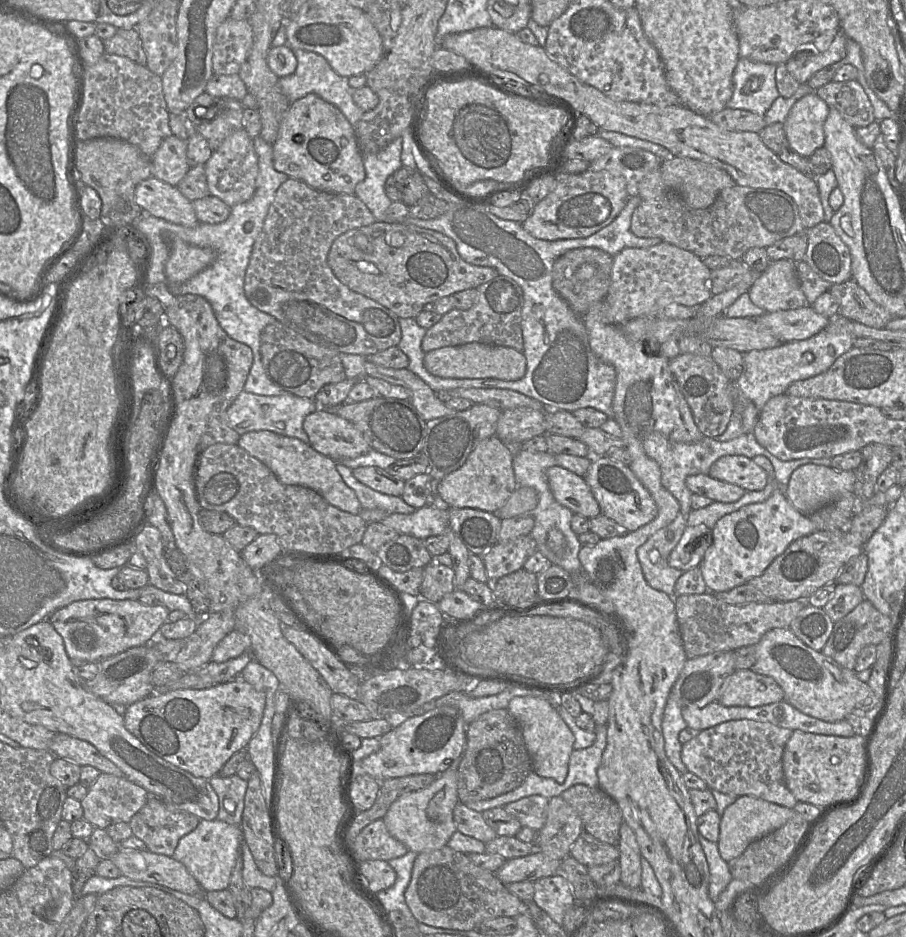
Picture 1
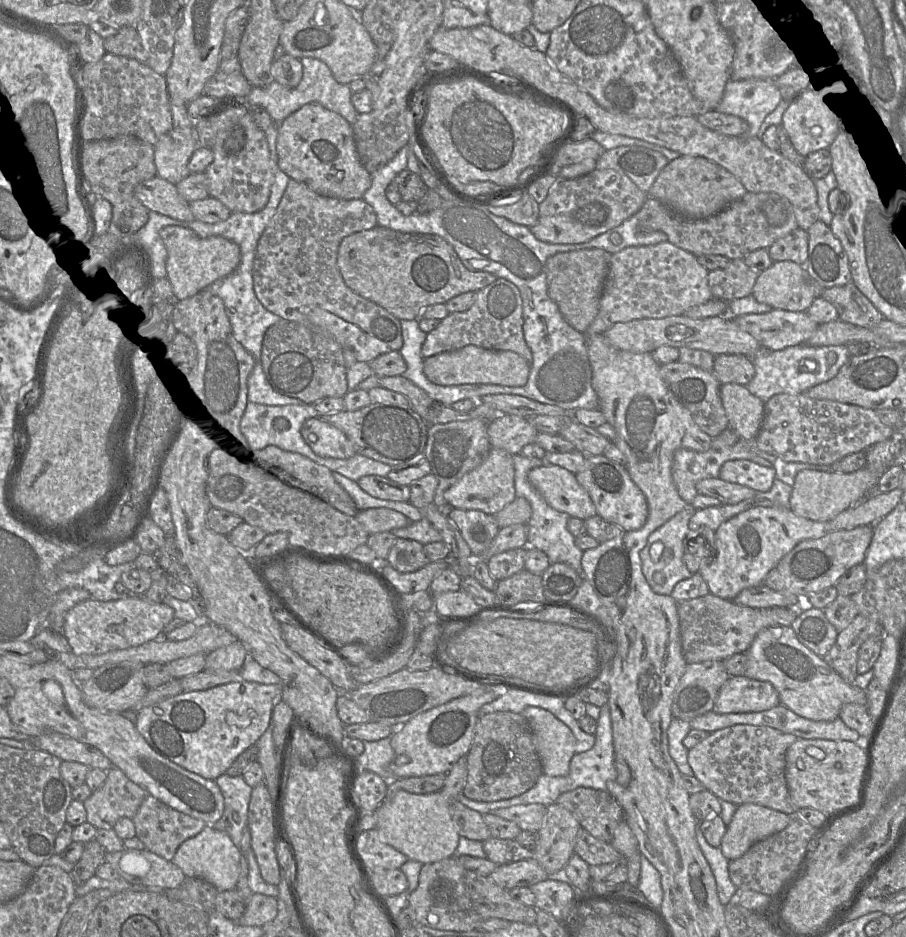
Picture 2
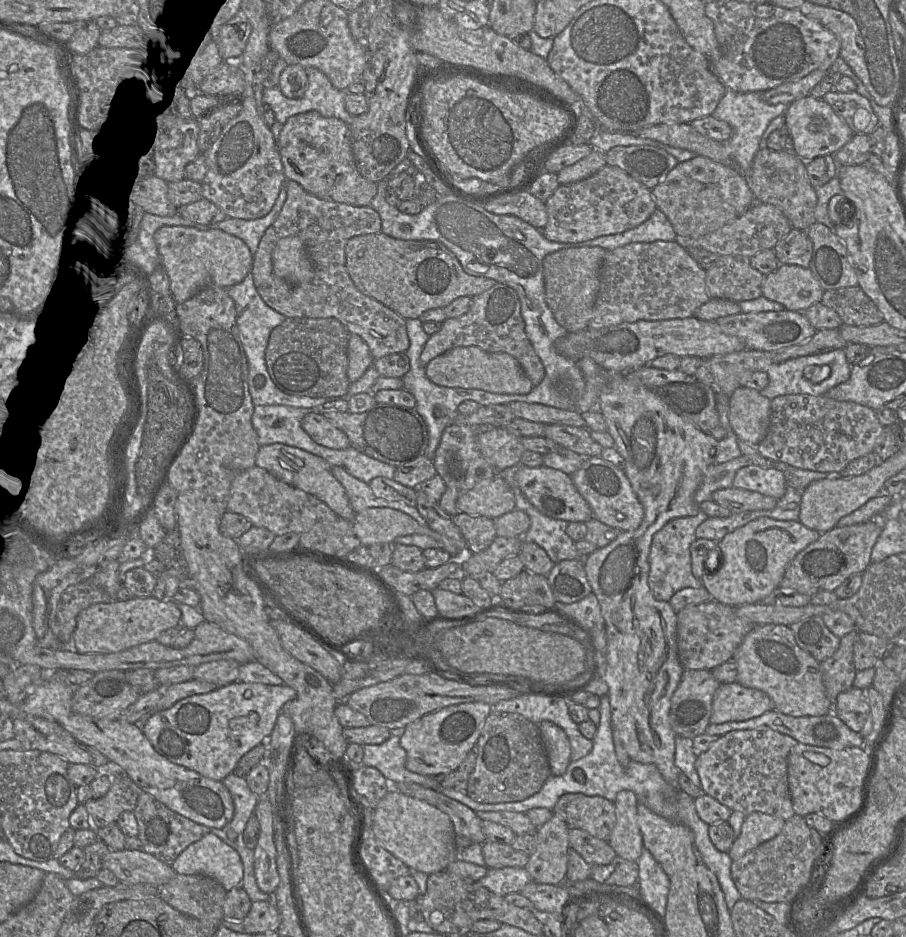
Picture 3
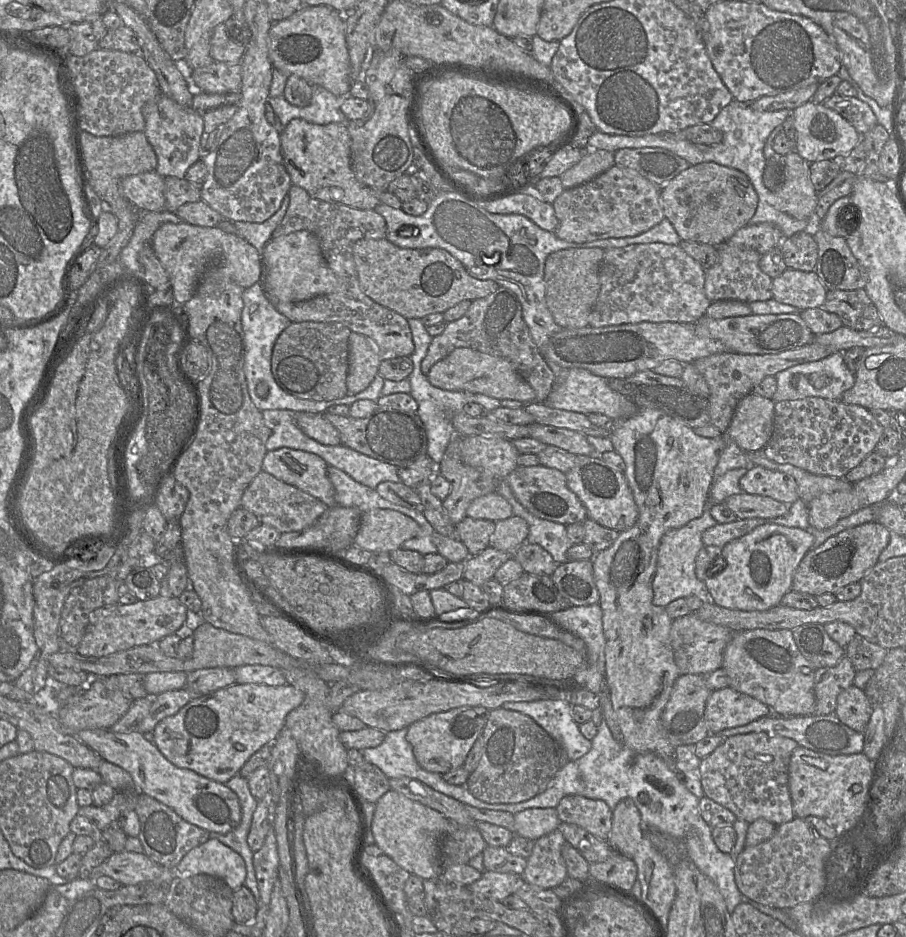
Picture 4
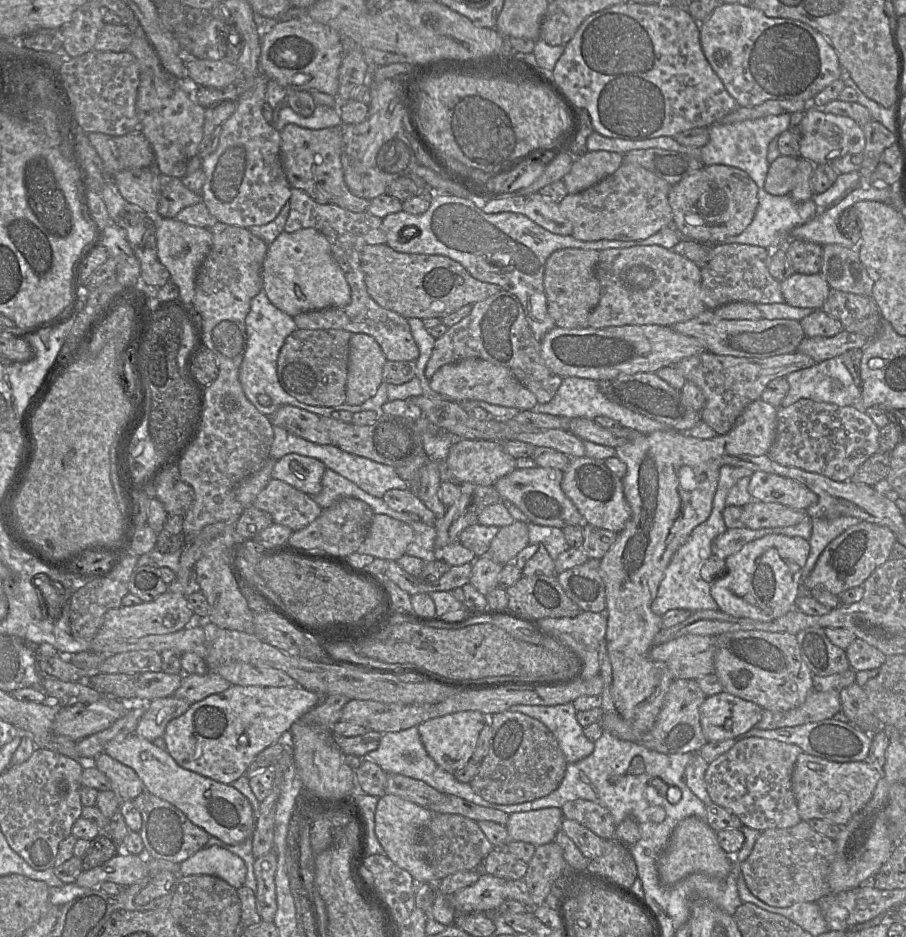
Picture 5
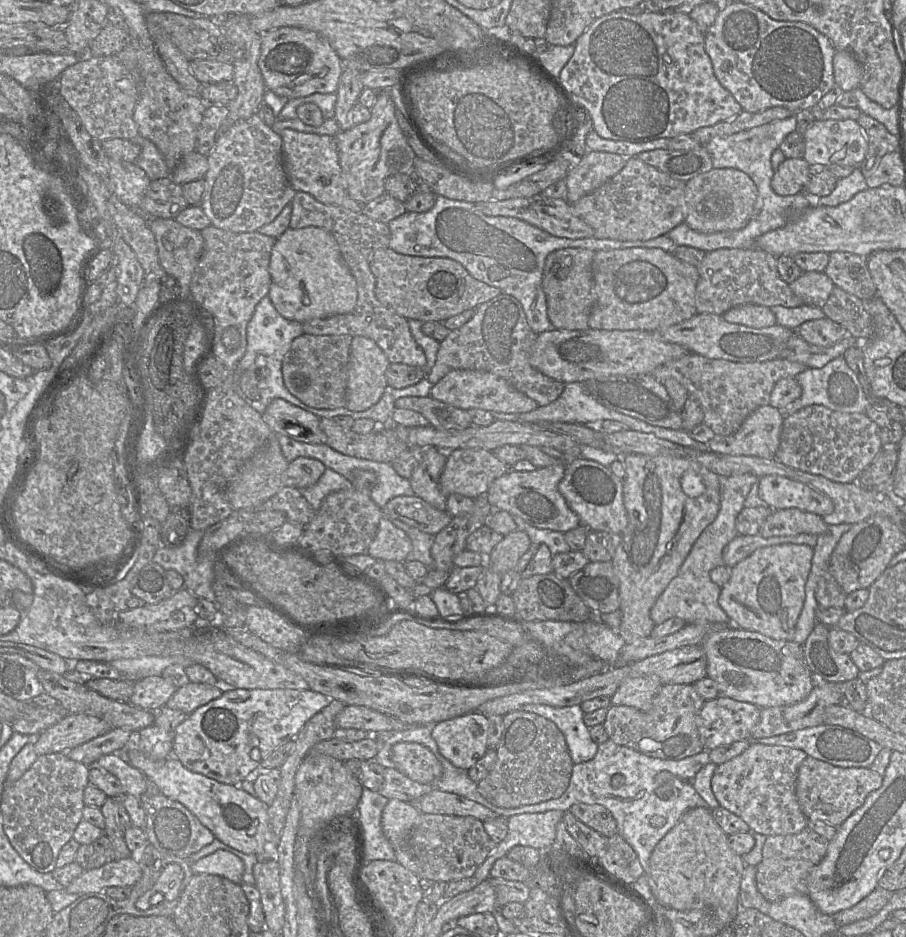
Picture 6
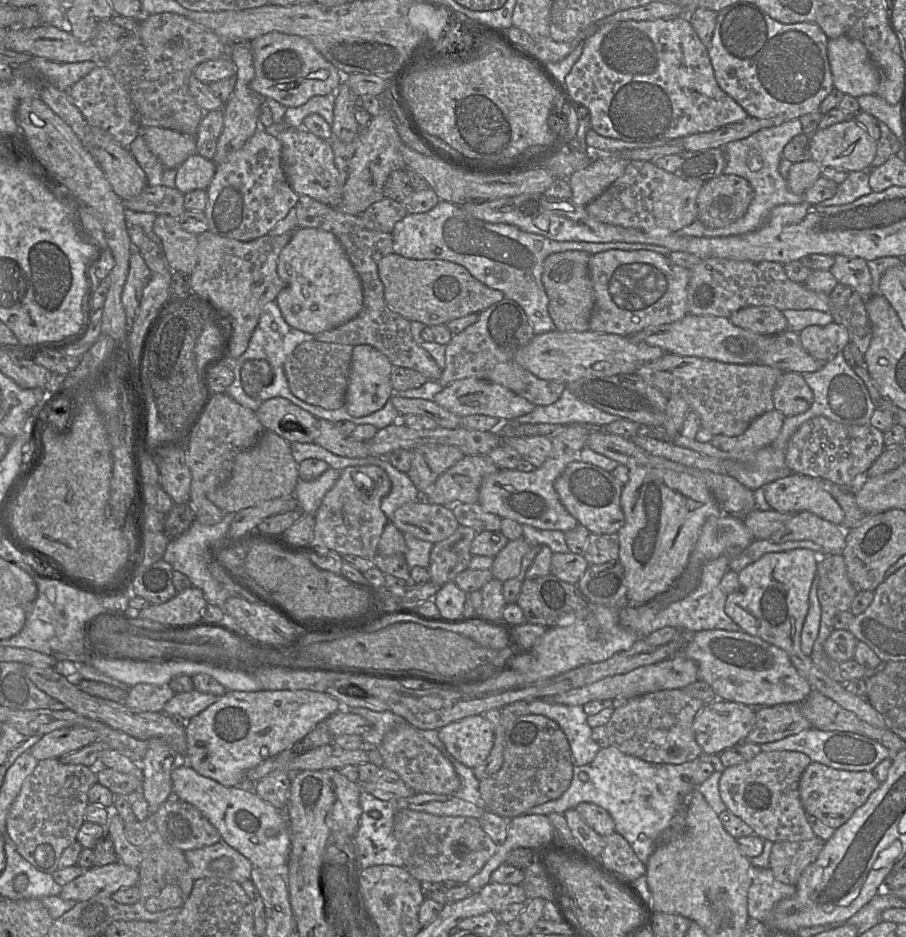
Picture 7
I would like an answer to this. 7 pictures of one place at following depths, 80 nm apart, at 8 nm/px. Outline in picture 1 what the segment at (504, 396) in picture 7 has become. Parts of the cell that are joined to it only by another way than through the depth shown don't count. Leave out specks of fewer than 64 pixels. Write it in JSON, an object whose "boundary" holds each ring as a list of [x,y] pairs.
{"boundary":[[[476,342],[429,351],[424,355],[423,365],[429,373],[440,378],[494,378],[506,381],[523,378],[527,368],[523,352]]]}

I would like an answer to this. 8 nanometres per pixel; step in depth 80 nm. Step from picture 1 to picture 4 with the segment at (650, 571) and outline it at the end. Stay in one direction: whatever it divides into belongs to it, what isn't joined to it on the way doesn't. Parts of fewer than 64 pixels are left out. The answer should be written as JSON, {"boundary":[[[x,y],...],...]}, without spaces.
{"boundary":[[[706,501],[703,514],[689,521],[681,528],[666,532],[661,538],[656,572],[652,581],[653,604],[666,607],[672,601],[688,596],[697,596],[703,603],[714,602],[705,582],[697,578],[695,573],[695,560],[698,552],[704,546],[702,534],[718,522],[711,516],[710,509],[713,503]]]}

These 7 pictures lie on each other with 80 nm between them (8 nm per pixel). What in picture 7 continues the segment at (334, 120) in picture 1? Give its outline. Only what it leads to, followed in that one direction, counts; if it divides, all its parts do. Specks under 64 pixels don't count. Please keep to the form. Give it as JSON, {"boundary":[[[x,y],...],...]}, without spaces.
{"boundary":[[[304,127],[285,130],[277,137],[281,143],[285,175],[292,189],[318,202],[336,207],[342,201],[341,178],[334,162],[330,141],[317,137]]]}

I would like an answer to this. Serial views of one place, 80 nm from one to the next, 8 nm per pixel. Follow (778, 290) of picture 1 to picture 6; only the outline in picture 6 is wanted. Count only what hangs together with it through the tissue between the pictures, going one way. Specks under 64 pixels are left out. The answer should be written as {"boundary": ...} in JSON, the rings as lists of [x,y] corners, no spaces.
{"boundary":[[[804,272],[789,286],[803,304],[819,307],[825,303],[834,288],[824,272]]]}

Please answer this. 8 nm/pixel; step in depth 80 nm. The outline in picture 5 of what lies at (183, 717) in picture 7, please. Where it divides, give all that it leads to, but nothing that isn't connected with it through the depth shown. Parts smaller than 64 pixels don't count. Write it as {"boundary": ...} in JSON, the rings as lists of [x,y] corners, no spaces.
{"boundary":[[[208,671],[203,675],[184,674],[181,686],[175,691],[174,696],[194,704],[212,694],[221,693],[230,686],[230,682],[215,671]]]}

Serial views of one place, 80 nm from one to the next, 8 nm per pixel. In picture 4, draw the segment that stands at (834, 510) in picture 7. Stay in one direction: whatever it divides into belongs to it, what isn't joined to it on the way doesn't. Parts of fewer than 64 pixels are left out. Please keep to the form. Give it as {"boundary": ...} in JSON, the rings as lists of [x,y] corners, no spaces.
{"boundary":[[[751,465],[740,478],[739,486],[746,493],[768,496],[788,504],[800,498],[792,476],[761,466]]]}

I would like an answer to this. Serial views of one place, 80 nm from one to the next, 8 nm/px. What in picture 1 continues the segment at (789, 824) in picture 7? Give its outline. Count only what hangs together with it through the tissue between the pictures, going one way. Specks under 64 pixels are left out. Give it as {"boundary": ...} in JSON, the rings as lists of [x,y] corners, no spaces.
{"boundary":[[[750,719],[730,720],[700,731],[690,741],[682,745],[681,758],[688,772],[704,780],[709,788],[737,797],[751,795],[791,809],[798,802],[788,789],[782,765],[782,756],[793,730],[776,726],[770,722]]]}

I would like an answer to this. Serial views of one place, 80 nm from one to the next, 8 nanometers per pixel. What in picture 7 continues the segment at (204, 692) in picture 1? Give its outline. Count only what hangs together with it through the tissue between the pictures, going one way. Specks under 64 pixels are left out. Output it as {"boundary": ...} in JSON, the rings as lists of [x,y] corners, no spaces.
{"boundary":[[[311,690],[227,691],[185,723],[186,765],[226,787],[237,787],[246,772],[290,748],[342,707],[326,692]]]}

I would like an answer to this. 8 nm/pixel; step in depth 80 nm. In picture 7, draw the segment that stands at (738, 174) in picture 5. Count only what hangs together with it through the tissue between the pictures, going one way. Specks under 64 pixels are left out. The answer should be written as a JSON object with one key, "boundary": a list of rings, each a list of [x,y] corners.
{"boundary":[[[723,173],[702,184],[697,198],[697,220],[710,228],[729,226],[745,215],[753,197],[746,179]]]}

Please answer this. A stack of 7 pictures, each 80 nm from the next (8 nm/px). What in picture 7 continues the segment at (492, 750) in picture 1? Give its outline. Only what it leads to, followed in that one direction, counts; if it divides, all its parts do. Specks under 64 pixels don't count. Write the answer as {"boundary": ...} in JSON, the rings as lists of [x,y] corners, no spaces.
{"boundary":[[[528,714],[511,723],[505,734],[503,758],[499,771],[480,781],[479,791],[487,809],[507,820],[560,798],[572,782],[574,762],[570,744],[560,726],[546,716]]]}

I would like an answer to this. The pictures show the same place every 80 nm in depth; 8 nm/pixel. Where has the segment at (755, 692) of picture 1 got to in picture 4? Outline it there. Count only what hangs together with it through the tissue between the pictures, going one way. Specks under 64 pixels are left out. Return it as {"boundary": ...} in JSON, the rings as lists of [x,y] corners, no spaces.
{"boundary":[[[728,686],[714,690],[705,708],[705,723],[709,734],[746,725],[770,715],[771,709],[758,699]]]}

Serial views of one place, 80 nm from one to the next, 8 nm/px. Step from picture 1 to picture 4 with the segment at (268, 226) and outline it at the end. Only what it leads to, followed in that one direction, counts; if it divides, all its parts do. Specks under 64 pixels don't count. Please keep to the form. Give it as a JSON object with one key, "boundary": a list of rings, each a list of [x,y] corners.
{"boundary":[[[294,184],[291,185],[288,196],[288,209],[272,237],[299,230],[313,233],[319,240],[322,255],[334,273],[337,283],[334,292],[299,302],[283,302],[266,293],[275,309],[291,322],[339,322],[352,332],[370,338],[381,361],[411,356],[414,352],[414,343],[408,320],[399,313],[376,303],[361,290],[353,259],[352,247],[356,241],[386,238],[386,223],[383,217],[375,210],[359,210],[340,203],[318,200]]]}

